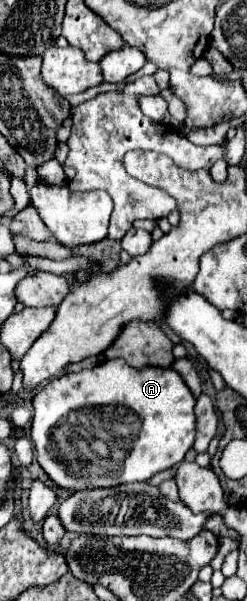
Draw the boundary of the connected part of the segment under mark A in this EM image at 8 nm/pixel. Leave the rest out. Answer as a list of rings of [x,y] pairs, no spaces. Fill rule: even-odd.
[[[109,359],[93,369],[67,373],[53,379],[35,395],[33,405],[31,439],[37,451],[37,463],[49,479],[57,487],[69,491],[69,495],[91,487],[117,487],[121,483],[149,481],[155,473],[167,471],[181,463],[195,441],[195,397],[181,375],[171,367],[147,365],[135,369],[123,359]],[[103,405],[119,407],[119,413],[121,409],[127,409],[127,415],[133,415],[135,431],[131,433],[131,443],[127,443],[129,447],[117,441],[95,441],[93,451],[105,457],[91,459],[91,443],[77,443],[77,437],[73,437],[77,433],[75,413],[83,407]]]

